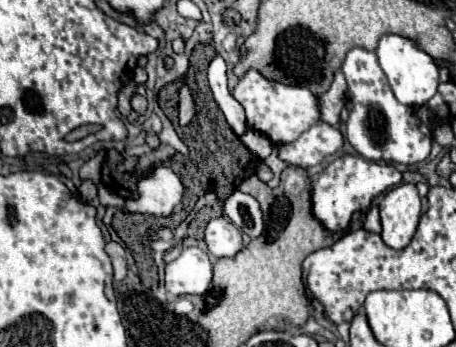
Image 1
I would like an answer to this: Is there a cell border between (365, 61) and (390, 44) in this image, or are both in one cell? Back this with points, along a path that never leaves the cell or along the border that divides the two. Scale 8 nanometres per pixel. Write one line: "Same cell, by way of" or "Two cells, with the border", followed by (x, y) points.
Two cells, with the border (375, 51), (380, 68), (384, 71), (394, 96), (402, 104), (415, 109)

